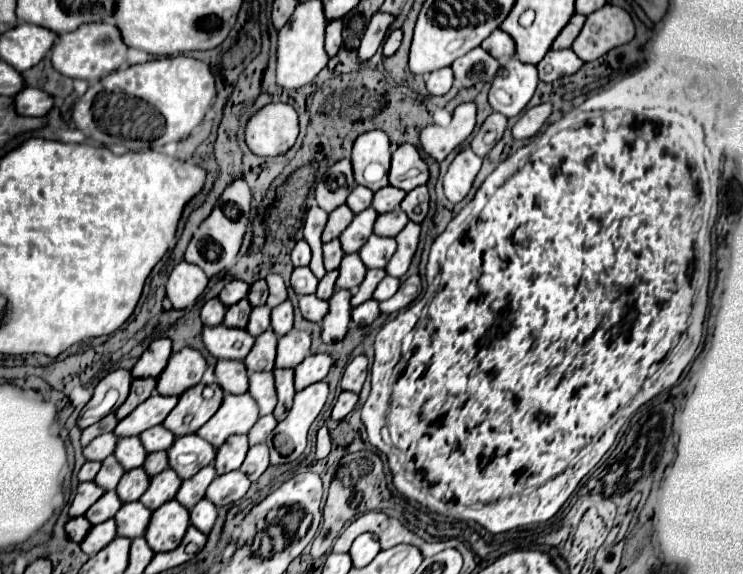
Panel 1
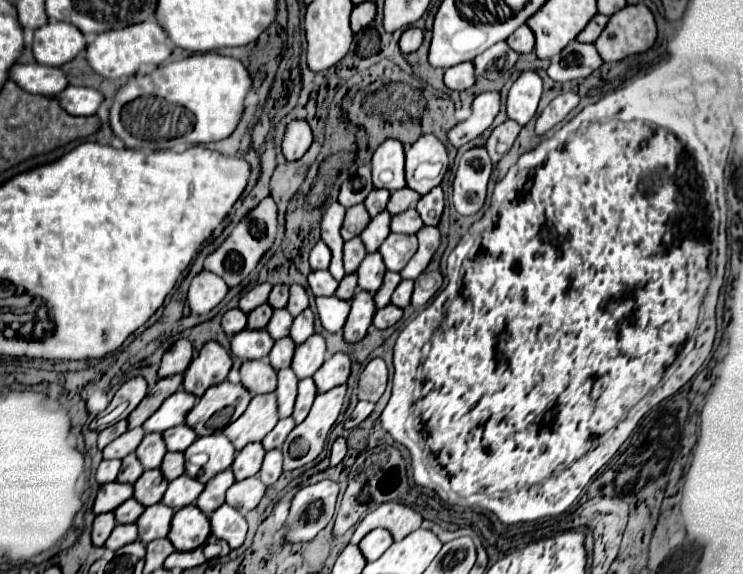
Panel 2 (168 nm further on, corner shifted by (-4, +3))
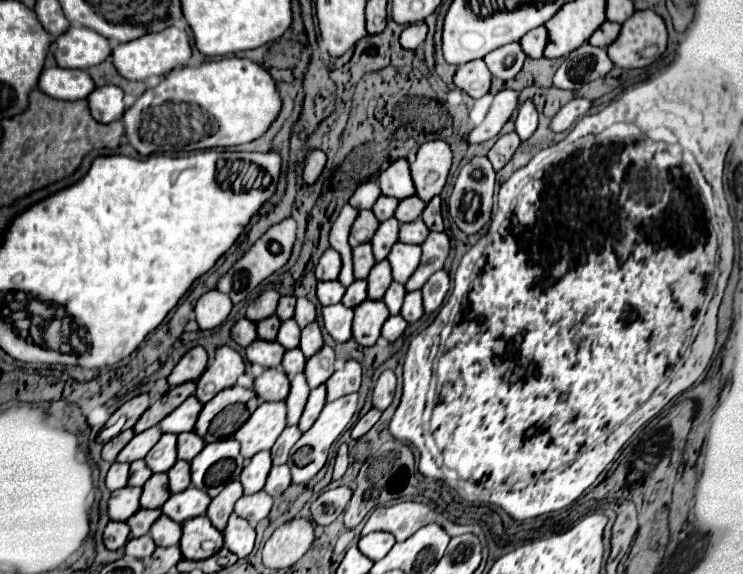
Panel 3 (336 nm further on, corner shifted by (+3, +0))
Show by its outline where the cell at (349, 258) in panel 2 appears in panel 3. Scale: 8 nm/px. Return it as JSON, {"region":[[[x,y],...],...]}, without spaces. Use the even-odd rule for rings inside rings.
{"region":[[[362,244],[358,248],[354,248],[354,276],[360,280],[360,278],[366,278],[368,276],[368,270],[370,266],[374,266],[376,260],[374,260],[374,254],[372,254],[372,246],[370,244]]]}

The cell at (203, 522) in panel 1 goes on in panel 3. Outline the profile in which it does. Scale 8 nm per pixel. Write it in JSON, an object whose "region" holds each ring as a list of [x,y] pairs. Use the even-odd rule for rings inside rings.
{"region":[[[232,514],[224,530],[224,546],[232,550],[238,558],[246,558],[254,550],[254,542],[256,542],[256,530],[246,520]]]}

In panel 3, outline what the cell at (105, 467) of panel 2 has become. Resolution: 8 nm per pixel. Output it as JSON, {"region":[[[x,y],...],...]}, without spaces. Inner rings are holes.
{"region":[[[112,464],[108,474],[106,474],[106,486],[110,490],[120,490],[124,486],[128,486],[128,476],[130,476],[130,464]]]}

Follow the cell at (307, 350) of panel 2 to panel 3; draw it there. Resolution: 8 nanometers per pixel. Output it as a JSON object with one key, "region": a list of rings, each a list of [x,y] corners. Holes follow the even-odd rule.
{"region":[[[330,346],[322,348],[322,352],[308,358],[304,374],[308,378],[310,388],[318,388],[318,386],[328,382],[328,378],[334,374],[334,360],[336,360],[336,356],[334,356],[334,350]]]}

